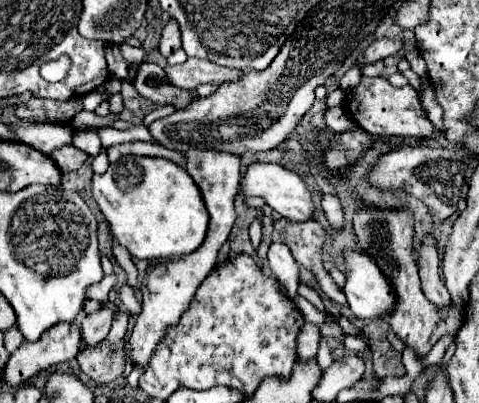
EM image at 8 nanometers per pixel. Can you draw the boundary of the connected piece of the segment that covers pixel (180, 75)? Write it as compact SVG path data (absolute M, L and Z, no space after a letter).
M187 59L185 63L175 65L175 67L167 65L165 75L171 85L175 85L179 89L193 91L201 83L217 83L219 85L223 81L231 81L235 77L241 77L241 71L211 65L211 61L203 61L203 59Z

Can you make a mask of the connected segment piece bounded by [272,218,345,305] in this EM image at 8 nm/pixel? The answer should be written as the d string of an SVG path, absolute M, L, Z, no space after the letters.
M279 219L273 225L272 240L285 243L291 249L295 261L315 275L323 295L327 295L335 303L345 305L345 293L333 283L323 267L321 249L325 243L325 229L315 219L303 222Z

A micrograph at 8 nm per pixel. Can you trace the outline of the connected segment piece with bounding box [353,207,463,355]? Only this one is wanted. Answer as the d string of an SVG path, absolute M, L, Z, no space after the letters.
M359 207L353 215L353 229L365 253L375 259L377 267L391 283L395 305L389 313L389 325L405 341L405 345L413 347L419 355L427 355L441 337L455 335L463 321L463 309L459 309L459 313L455 313L455 307L441 311L439 307L429 303L421 291L417 261L413 255L413 213L409 209Z

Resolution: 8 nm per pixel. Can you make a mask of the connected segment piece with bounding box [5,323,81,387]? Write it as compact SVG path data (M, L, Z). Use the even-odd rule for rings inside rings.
M59 323L51 329L47 329L47 333L43 333L43 337L39 337L39 341L23 341L19 345L19 349L15 353L11 353L7 367L5 367L5 379L11 387L21 387L23 383L27 383L29 377L33 377L35 373L39 373L41 369L47 369L51 365L75 359L75 355L81 349L81 329L77 323Z

